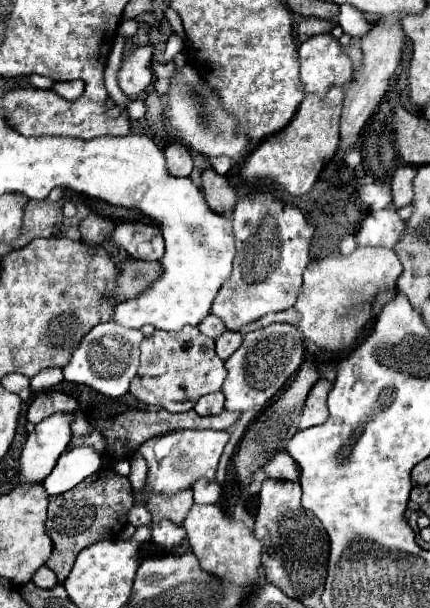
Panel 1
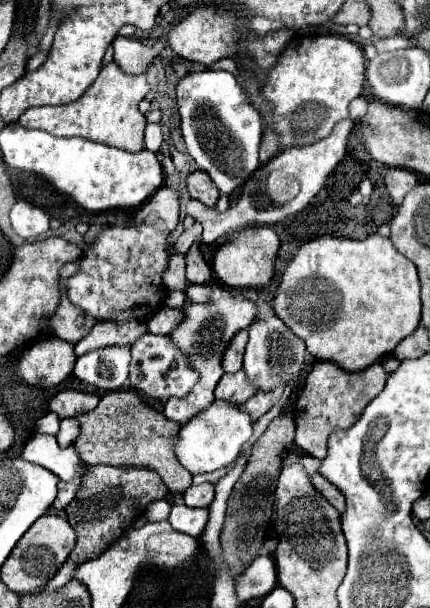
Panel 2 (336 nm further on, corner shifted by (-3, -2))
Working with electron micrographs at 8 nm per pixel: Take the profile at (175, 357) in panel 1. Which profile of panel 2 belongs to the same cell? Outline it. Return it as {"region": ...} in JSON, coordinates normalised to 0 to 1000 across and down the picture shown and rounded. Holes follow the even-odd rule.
{"region":[[[337,548],[305,567],[300,627],[305,627],[305,637],[333,653],[365,656],[365,660],[388,660],[393,653],[421,656],[449,640],[458,623],[463,623],[463,613],[435,597],[430,581],[407,567],[407,561],[393,551]]]}

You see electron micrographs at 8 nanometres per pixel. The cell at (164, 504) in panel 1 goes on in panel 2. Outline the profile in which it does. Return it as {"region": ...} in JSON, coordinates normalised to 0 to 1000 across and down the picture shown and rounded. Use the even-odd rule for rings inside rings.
{"region":[[[314,643],[244,646],[230,666],[179,686],[188,696],[188,715],[174,722],[188,755],[202,765],[277,765],[277,768],[337,768],[365,775],[393,808],[426,811],[444,798],[440,775],[407,755],[407,729],[416,699],[384,683],[333,666]]]}

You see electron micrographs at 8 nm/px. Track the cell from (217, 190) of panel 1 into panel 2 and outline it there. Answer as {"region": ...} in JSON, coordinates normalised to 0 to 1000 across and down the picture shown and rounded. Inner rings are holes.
{"region":[[[453,281],[435,291],[435,314],[440,314],[444,327],[458,327],[458,331],[477,334],[481,340],[500,340],[500,334],[509,327],[509,311],[477,281]]]}

